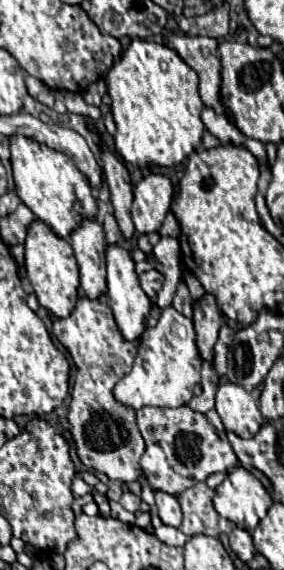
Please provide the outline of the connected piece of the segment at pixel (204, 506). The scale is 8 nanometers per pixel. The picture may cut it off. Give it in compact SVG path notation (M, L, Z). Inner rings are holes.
M197 483L191 489L177 495L183 521L179 525L179 531L183 531L187 537L203 533L211 537L219 537L221 533L221 515L213 507L213 489L209 489L205 483Z

